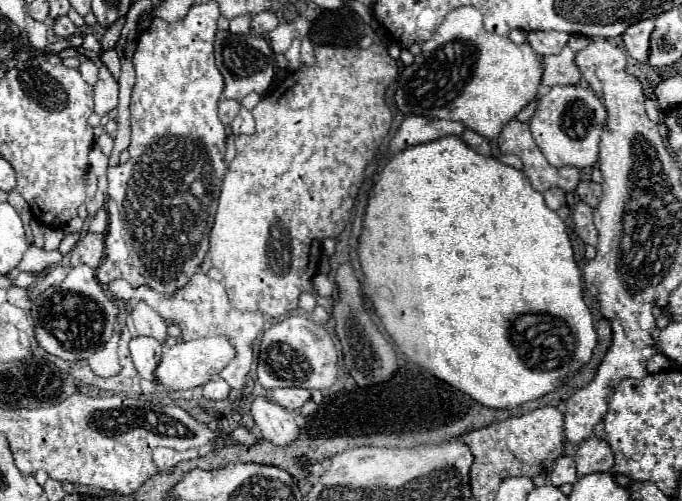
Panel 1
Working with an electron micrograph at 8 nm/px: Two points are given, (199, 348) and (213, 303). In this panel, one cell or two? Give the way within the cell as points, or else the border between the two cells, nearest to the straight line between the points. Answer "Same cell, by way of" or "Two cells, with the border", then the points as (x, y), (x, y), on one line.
Two cells, with the border (180, 339), (191, 341), (192, 339), (211, 336), (227, 337), (236, 350), (236, 356), (227, 367), (220, 371), (219, 376)

